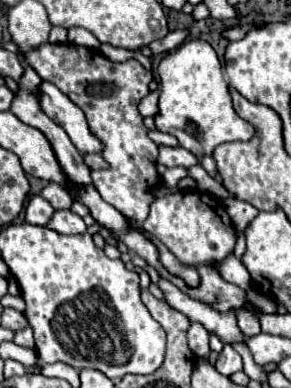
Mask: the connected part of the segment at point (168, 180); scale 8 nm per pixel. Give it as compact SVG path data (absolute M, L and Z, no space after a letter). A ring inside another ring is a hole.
M173 167L173 169L167 169L163 175L161 175L161 181L165 187L175 187L183 177L187 177L187 169L185 167Z

